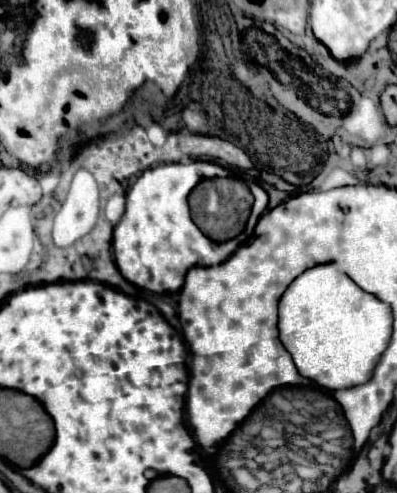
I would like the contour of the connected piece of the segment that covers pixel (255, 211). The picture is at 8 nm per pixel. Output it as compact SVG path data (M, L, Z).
M252 182L252 192L254 196L254 202L251 210L251 216L249 216L249 228L247 232L251 232L259 220L259 216L265 212L268 208L269 197L267 192L261 188L261 185L257 182Z

